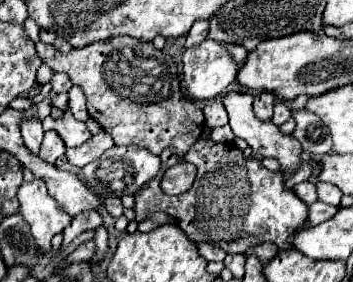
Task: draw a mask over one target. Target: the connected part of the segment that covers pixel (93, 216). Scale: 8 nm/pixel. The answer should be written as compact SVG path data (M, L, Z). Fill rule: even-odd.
M85 211L85 213L77 215L69 223L69 227L65 227L65 231L63 231L63 247L67 247L79 233L101 227L101 223L103 223L103 219L101 219L101 215L97 211Z

